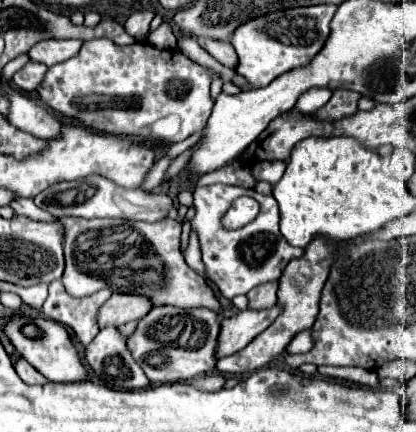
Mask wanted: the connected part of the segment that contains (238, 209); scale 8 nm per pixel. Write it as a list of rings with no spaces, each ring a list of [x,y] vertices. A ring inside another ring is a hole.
[[[242,196],[232,202],[230,210],[222,218],[222,224],[224,224],[224,228],[234,230],[234,228],[240,228],[240,226],[252,222],[258,216],[258,212],[260,212],[260,204],[250,196]]]

